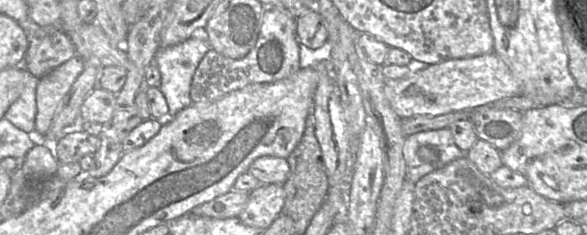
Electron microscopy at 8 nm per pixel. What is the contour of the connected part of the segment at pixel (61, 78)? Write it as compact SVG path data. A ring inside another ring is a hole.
M77 54L39 79L36 87L35 131L40 140L48 132L63 97L84 68Z

